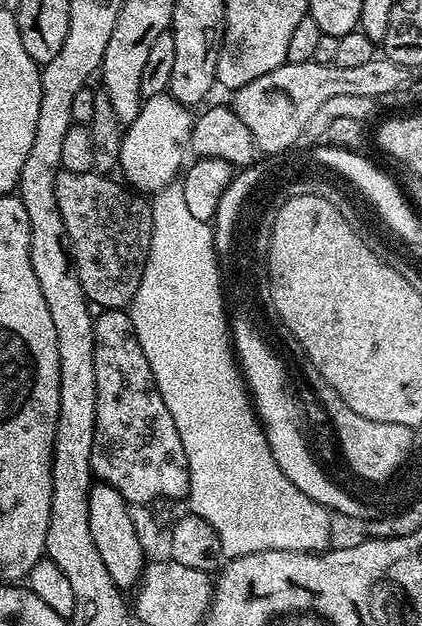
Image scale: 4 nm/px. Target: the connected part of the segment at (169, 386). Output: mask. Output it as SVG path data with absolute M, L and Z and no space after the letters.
M181 184L165 186L152 197L152 239L150 254L140 279L140 287L128 306L136 339L154 373L160 395L180 431L190 472L189 512L204 519L219 535L221 556L226 559L260 551L312 553L331 544L331 510L308 499L284 475L269 450L263 424L251 402L228 328L228 309L223 302L224 281L214 250L214 230L188 212Z

